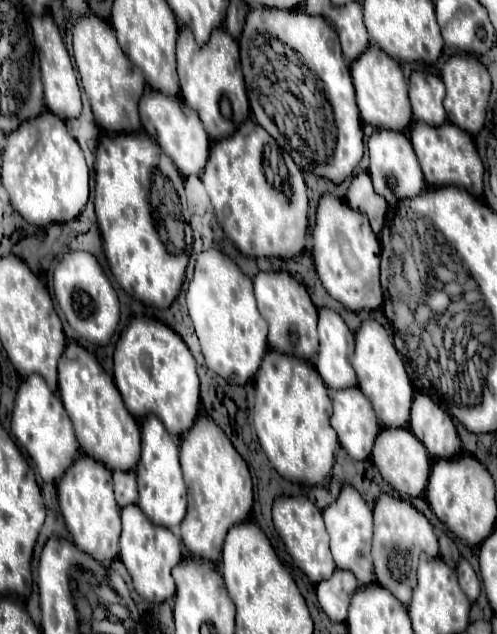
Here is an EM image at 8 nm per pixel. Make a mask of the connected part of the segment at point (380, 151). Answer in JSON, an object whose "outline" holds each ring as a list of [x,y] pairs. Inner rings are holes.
{"outline":[[[376,129],[368,141],[368,153],[374,157],[372,165],[378,165],[384,175],[396,179],[394,195],[398,199],[410,199],[424,191],[426,183],[418,159],[404,133]]]}

